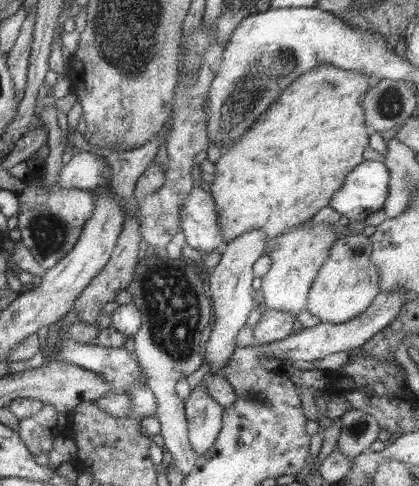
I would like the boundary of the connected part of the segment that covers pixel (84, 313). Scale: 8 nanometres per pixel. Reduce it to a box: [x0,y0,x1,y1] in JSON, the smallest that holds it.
[74,216,143,324]

